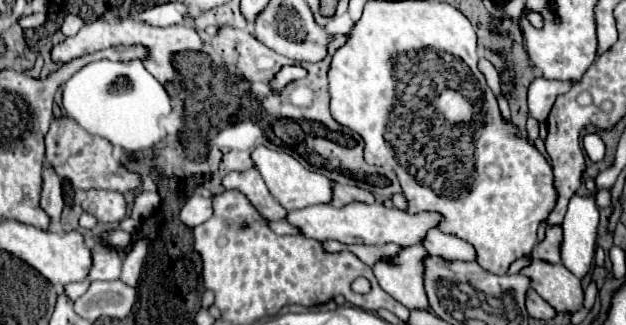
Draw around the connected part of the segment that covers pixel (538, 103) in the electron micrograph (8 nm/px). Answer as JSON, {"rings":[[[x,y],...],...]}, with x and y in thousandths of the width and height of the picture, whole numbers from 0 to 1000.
{"rings":[[[859,237],[850,249],[843,274],[843,332],[850,360],[859,372],[872,372],[887,302],[909,277],[912,258],[887,252]]]}

